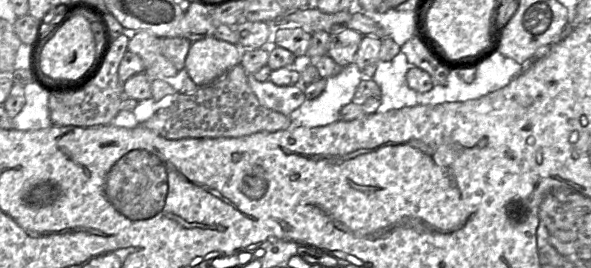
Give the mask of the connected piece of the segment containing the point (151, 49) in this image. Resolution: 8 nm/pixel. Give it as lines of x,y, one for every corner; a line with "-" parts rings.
147,31
130,33
128,51
137,54
143,61
145,71
150,76
162,79
173,77
178,70
161,52
162,38

